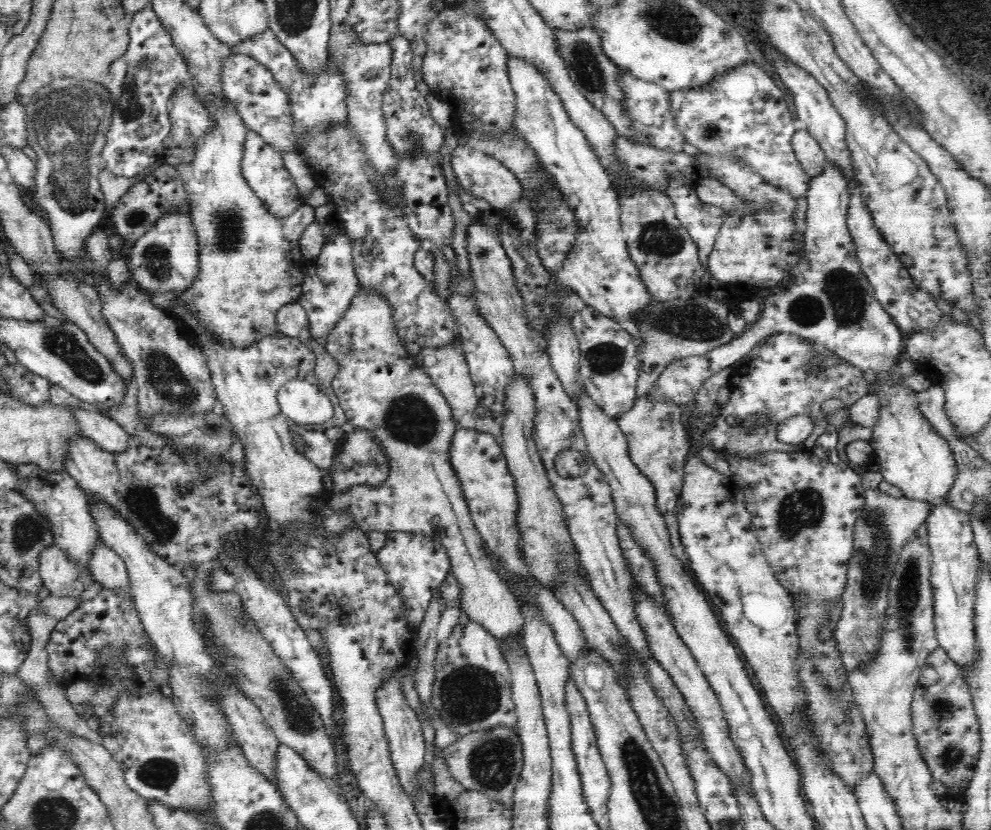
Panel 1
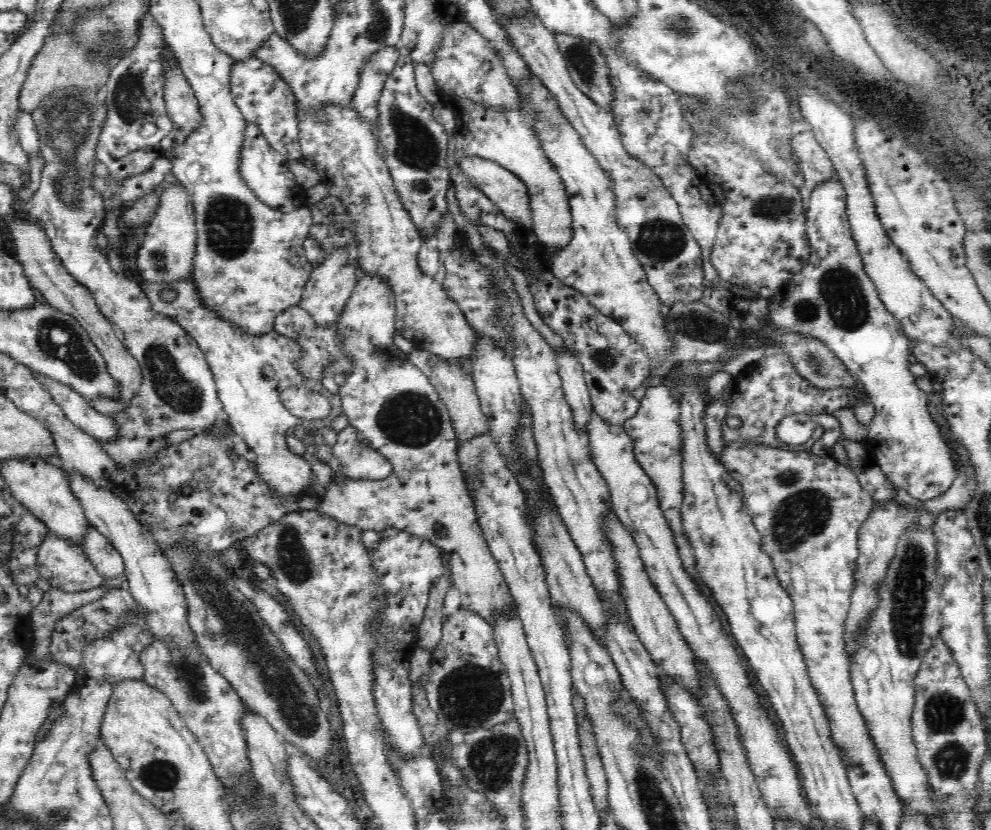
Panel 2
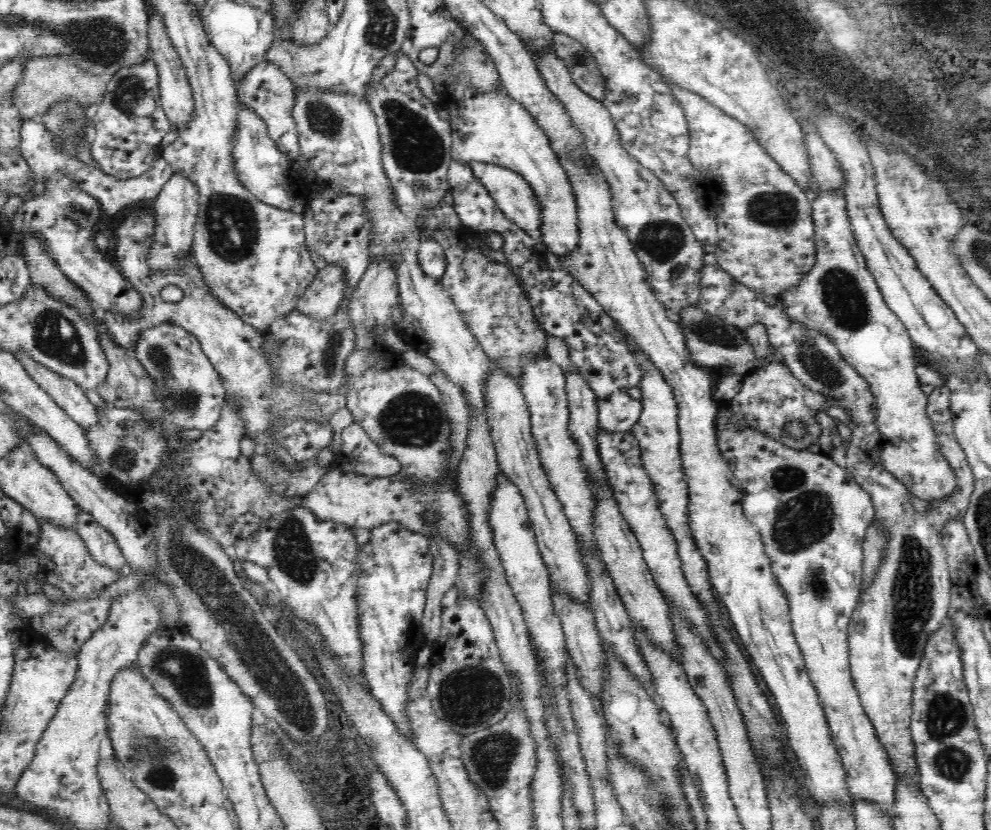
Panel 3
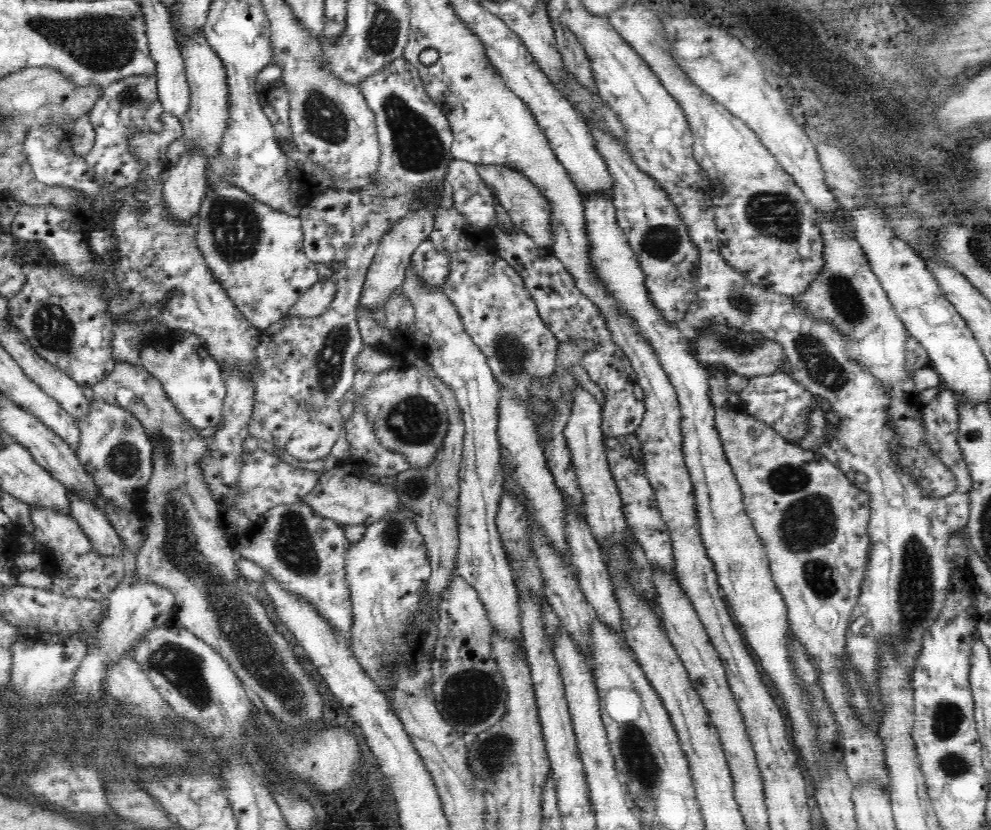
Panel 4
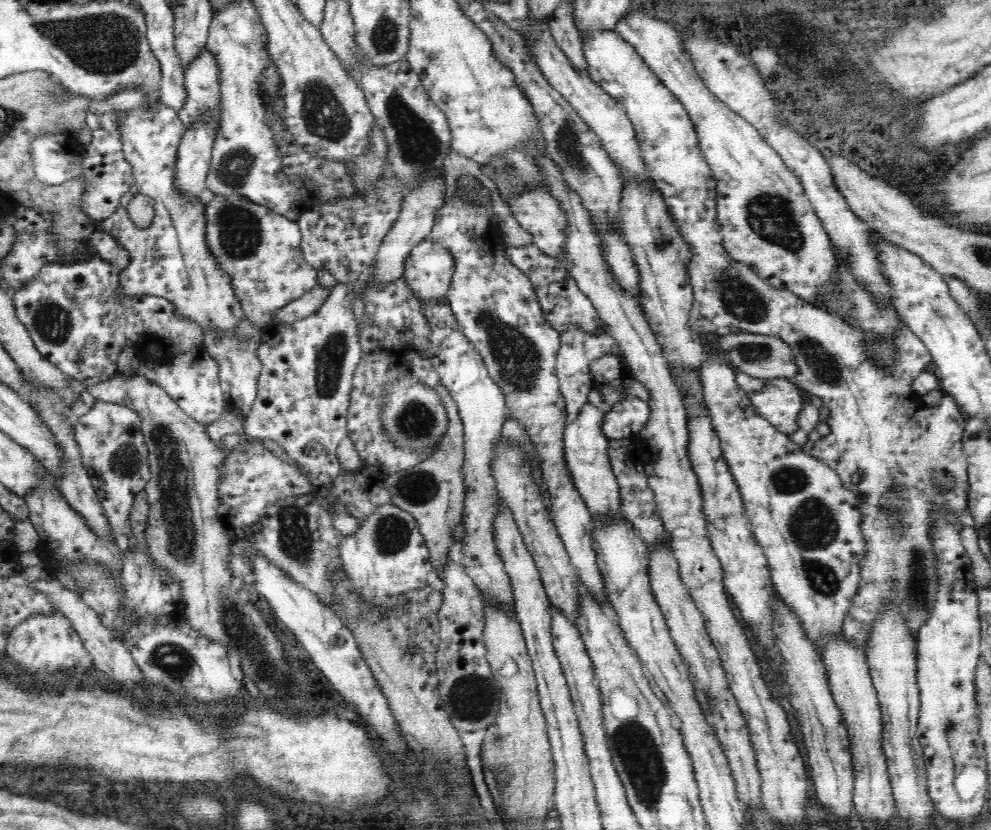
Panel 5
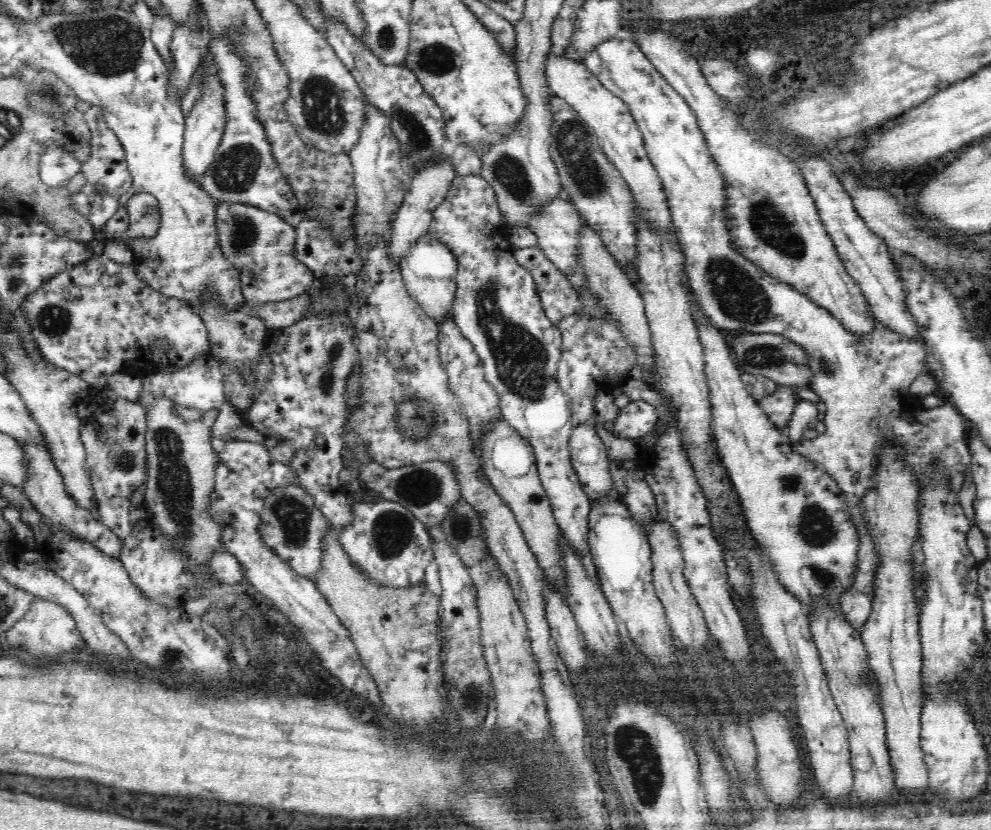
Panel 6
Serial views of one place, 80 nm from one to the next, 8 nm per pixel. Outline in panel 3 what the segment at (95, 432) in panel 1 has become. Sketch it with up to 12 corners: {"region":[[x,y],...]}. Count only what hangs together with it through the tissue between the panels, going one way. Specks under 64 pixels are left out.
{"region":[[14,356],[30,377],[84,430],[100,422],[76,383]]}

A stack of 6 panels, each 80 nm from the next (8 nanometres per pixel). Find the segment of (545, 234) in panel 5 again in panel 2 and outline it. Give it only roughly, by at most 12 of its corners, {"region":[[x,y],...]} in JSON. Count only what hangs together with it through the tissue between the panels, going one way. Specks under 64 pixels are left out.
{"region":[[456,160],[468,180],[521,227],[533,223],[527,186],[497,162]]}

